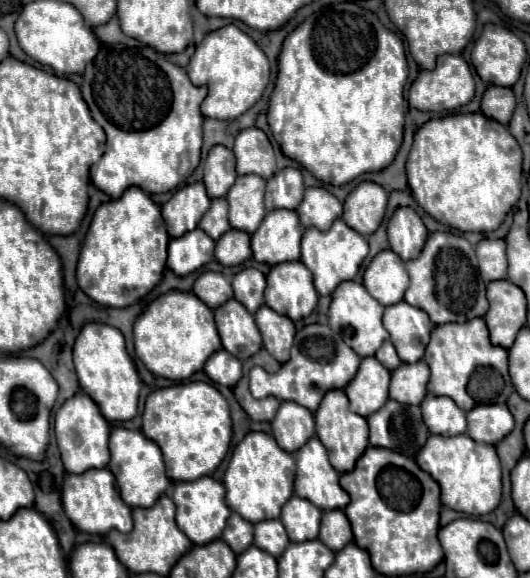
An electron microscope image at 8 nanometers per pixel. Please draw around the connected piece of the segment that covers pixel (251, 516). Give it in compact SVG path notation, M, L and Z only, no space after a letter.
M248 433L232 451L224 485L226 485L226 503L230 509L242 515L250 523L262 519L278 519L282 505L294 493L294 471L296 463L288 451L282 451L274 437L268 433Z

